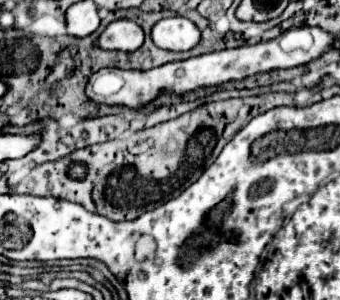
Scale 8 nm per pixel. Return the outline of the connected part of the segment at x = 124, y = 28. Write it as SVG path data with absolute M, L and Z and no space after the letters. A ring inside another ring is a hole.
M116 20L112 22L98 40L98 46L104 50L120 50L134 52L142 46L144 30L132 20Z

